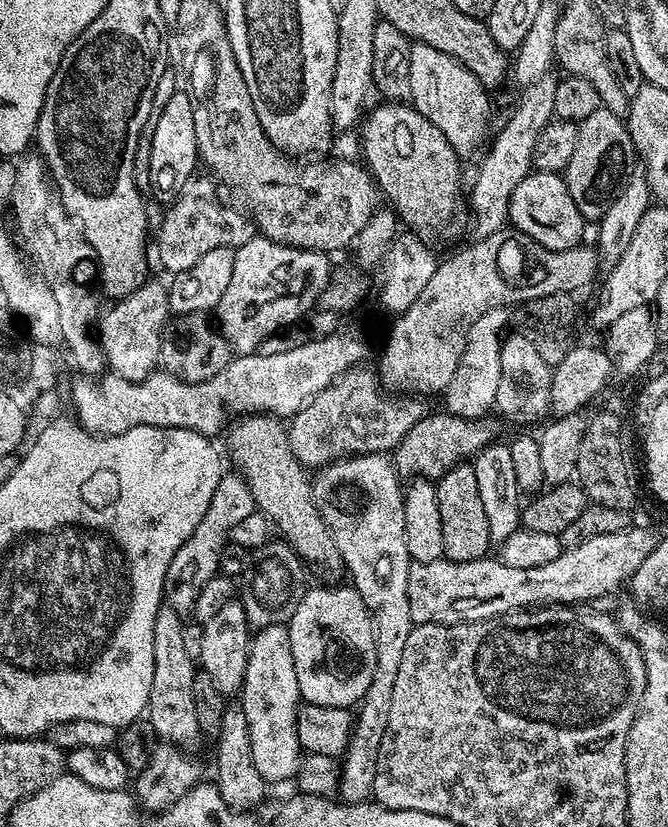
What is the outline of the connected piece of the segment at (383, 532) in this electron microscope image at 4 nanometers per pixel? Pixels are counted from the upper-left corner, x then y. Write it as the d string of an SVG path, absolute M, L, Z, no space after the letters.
M382 452L365 456L346 456L342 460L336 460L319 469L311 477L310 483L312 497L334 538L334 546L338 546L343 567L346 572L348 568L349 574L352 575L351 587L355 588L362 602L366 602L366 610L372 616L374 626L374 678L370 678L370 686L358 705L360 713L355 713L352 737L342 753L342 763L339 765L339 799L346 804L363 804L372 794L378 746L382 746L382 734L386 734L386 721L390 718L390 698L394 694L394 681L398 679L398 665L402 662L402 654L406 650L406 638L410 638L414 627L410 618L410 597L406 594L406 582L410 578L412 559L410 550L406 550L404 488L395 463Z

